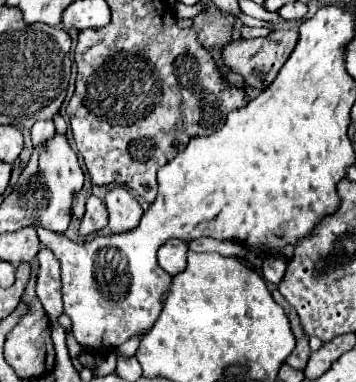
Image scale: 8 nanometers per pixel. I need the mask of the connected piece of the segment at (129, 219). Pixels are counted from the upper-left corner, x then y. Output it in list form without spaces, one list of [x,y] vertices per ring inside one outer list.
[[[118,186],[118,188],[110,190],[104,200],[106,200],[108,214],[110,214],[110,224],[108,226],[114,234],[132,230],[140,222],[142,208],[126,188]]]

